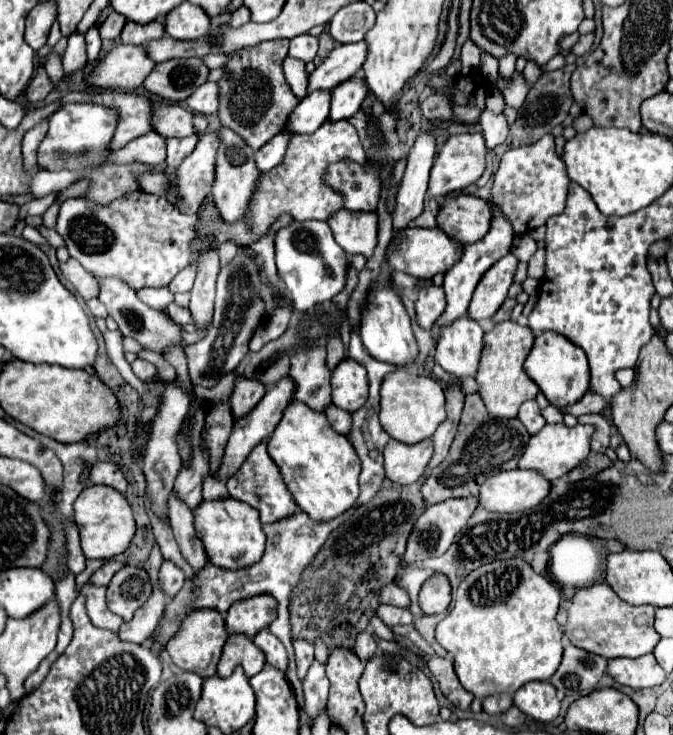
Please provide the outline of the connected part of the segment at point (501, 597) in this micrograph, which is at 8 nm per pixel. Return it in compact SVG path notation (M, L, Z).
M519 558L483 564L469 572L457 588L453 610L449 610L449 614L437 624L437 642L453 654L455 672L463 688L473 696L485 698L501 692L513 694L531 680L549 680L555 674L563 654L563 634L555 622L559 596L561 594L557 586L553 586L547 578L537 574L531 564Z

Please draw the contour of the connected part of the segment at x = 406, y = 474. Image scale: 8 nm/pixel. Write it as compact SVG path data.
M389 440L383 450L385 476L397 484L413 484L423 476L431 454L433 454L433 440L423 440L413 446Z

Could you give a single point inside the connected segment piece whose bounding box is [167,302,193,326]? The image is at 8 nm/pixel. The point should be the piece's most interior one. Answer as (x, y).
(182, 316)

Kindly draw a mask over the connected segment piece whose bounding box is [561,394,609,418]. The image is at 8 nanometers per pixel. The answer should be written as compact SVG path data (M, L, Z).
M585 394L583 400L579 400L577 404L561 408L561 414L573 414L573 416L579 418L581 414L591 414L591 412L599 414L607 406L609 406L609 400L605 400L603 396L599 396L599 394Z

